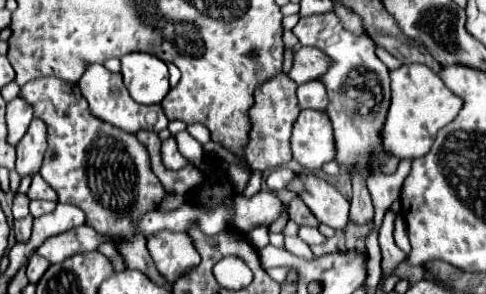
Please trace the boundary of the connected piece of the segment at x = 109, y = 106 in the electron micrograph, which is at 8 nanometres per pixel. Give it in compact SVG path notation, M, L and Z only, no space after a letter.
M89 65L89 69L85 71L85 75L79 81L79 87L81 87L81 93L87 99L91 113L95 117L99 117L99 119L103 119L103 121L127 131L127 133L137 133L141 129L159 133L169 123L161 105L139 105L139 103L135 103L123 85L121 73L111 73L103 65Z

